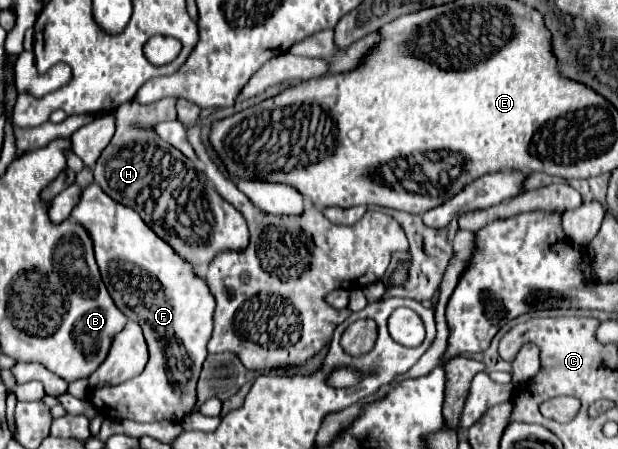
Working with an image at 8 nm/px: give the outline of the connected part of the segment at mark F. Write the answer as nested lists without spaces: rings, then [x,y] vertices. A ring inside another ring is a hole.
[[[97,184],[83,188],[69,220],[89,230],[101,278],[115,306],[133,320],[113,338],[107,360],[89,376],[89,386],[97,388],[91,390],[91,404],[113,420],[181,422],[195,408],[195,384],[213,330],[213,294],[205,282],[193,274],[191,266],[181,260],[135,210],[111,200]],[[169,358],[175,362],[175,372],[169,366]]]

